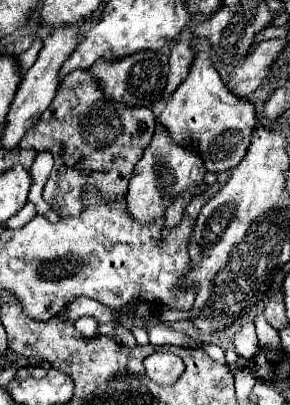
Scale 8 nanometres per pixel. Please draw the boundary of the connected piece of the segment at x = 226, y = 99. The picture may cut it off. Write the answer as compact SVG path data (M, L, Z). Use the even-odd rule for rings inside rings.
M208 38L194 40L194 62L190 66L190 72L170 96L166 110L158 116L158 122L170 130L170 136L176 144L194 146L200 152L208 172L232 170L246 156L250 134L256 126L256 112L252 114L254 106L250 100L236 98L222 84L222 78L212 64L212 48Z

